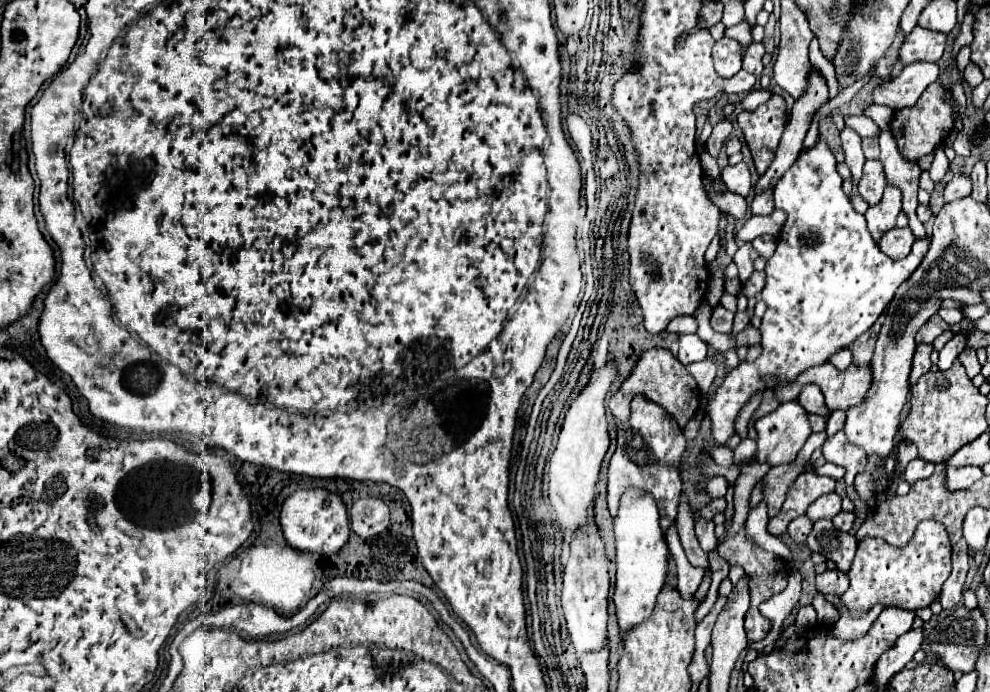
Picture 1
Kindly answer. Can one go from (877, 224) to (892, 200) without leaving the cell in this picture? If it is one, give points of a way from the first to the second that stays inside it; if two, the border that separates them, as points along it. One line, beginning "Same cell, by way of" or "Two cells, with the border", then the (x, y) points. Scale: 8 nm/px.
Same cell, by way of (891, 216)

